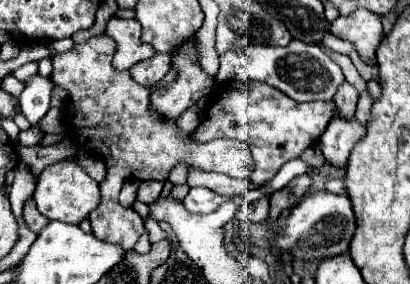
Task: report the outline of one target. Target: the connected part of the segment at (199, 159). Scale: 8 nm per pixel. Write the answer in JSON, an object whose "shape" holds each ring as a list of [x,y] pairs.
{"shape":[[[107,35],[91,37],[85,43],[75,43],[73,49],[52,58],[51,79],[67,91],[65,121],[75,141],[87,153],[103,157],[107,167],[107,175],[99,183],[101,203],[89,215],[93,235],[101,241],[117,243],[123,249],[133,249],[145,227],[139,213],[135,213],[133,209],[123,209],[117,201],[125,179],[133,177],[139,181],[163,181],[169,177],[169,171],[179,161],[187,161],[189,167],[199,167],[203,171],[219,171],[235,179],[241,179],[241,175],[249,169],[251,179],[253,155],[251,149],[237,139],[213,139],[209,143],[195,143],[189,137],[183,139],[175,121],[165,121],[149,109],[150,88],[135,82],[129,71],[113,69],[113,53],[115,41]]]}

